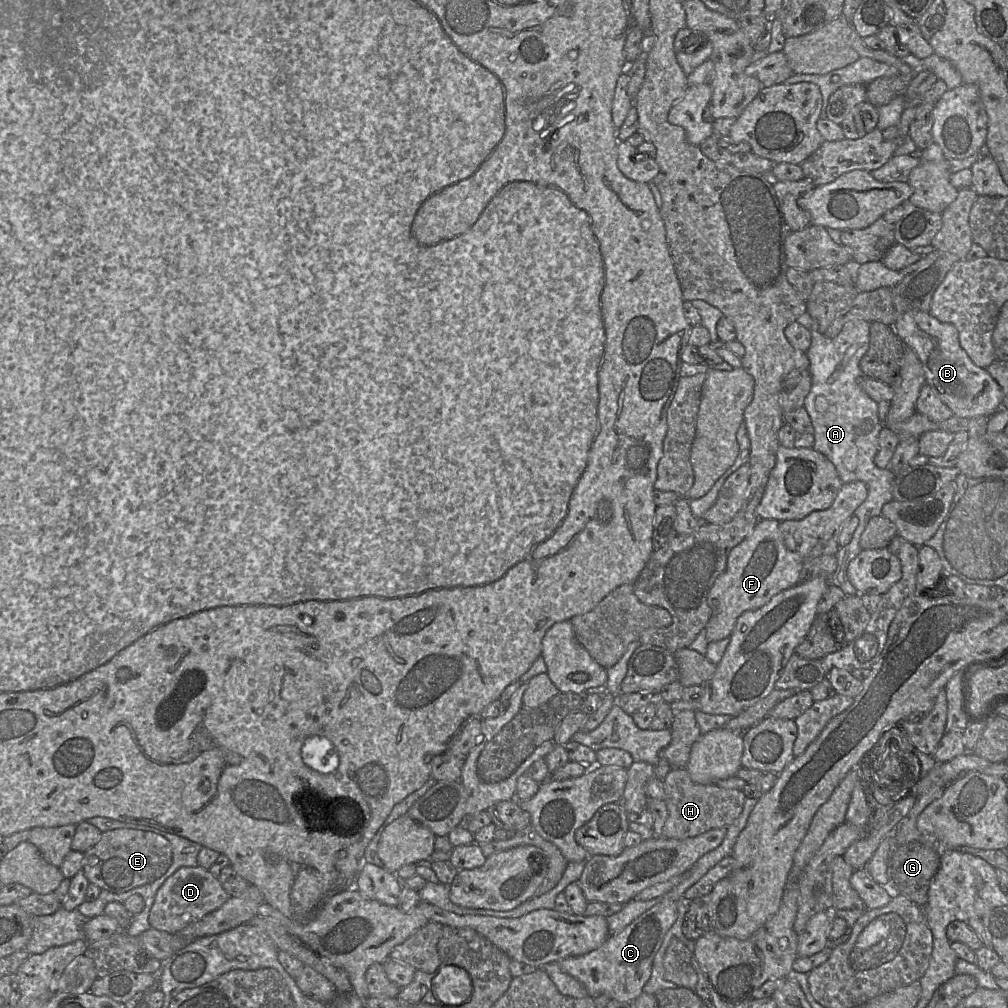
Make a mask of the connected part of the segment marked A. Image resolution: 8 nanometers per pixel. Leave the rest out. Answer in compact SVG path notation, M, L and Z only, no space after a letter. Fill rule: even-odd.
M812 320L811 345L806 355L809 360L811 388L803 407L806 409L812 425L813 449L824 454L835 466L842 483L864 482L868 488L865 501L855 510L859 519L850 543L840 547L837 557L837 569L829 579L829 583L839 587L846 596L858 594L850 582L847 569L850 562L862 551L860 538L872 517L882 516L882 508L893 501L895 474L888 468L876 466L874 457L878 451L878 436L884 427L878 415L878 403L870 398L860 387L859 380L863 376L860 360L869 348L870 323L865 320L849 321L844 324L835 338L828 338L819 332L817 324ZM817 396L824 396L828 401L828 409L820 412L815 406Z

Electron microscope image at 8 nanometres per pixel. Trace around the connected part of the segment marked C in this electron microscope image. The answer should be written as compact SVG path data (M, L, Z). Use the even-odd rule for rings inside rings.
M662 897L652 908L645 911L623 930L610 934L597 949L574 957L566 957L557 962L561 971L578 980L588 996L595 998L607 995L611 1000L633 1002L643 992L643 987L651 977L655 954L664 936L677 919L677 901Z

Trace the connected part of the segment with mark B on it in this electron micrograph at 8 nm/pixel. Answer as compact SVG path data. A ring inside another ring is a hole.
M912 310L901 315L893 328L903 343L919 358L926 384L955 416L969 418L969 437L987 432L989 417L1002 408L1003 393L987 370L975 365L960 346L956 327L939 321L929 312Z

